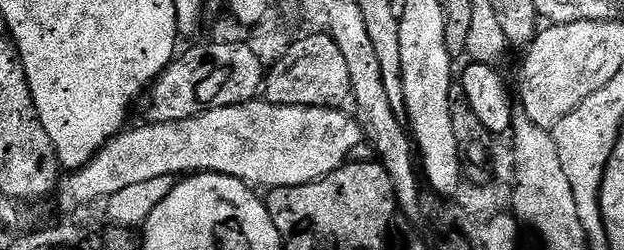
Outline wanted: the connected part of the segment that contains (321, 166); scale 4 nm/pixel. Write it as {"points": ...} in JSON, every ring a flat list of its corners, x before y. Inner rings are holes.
{"points":[[252,101,201,113,195,119,152,123,124,130,79,171,72,171,57,188,59,207,75,211,94,199,106,201,125,185,152,177,186,177,196,173,228,175,252,188,296,187,324,179,348,162,351,150,364,142,358,119,333,107,290,107]]}

